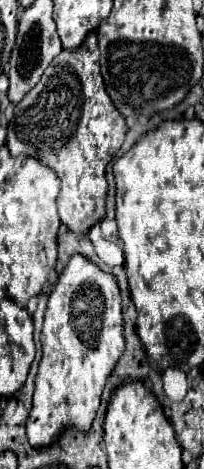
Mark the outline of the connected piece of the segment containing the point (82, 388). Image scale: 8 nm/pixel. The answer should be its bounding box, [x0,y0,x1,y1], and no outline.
[26,254,124,446]

